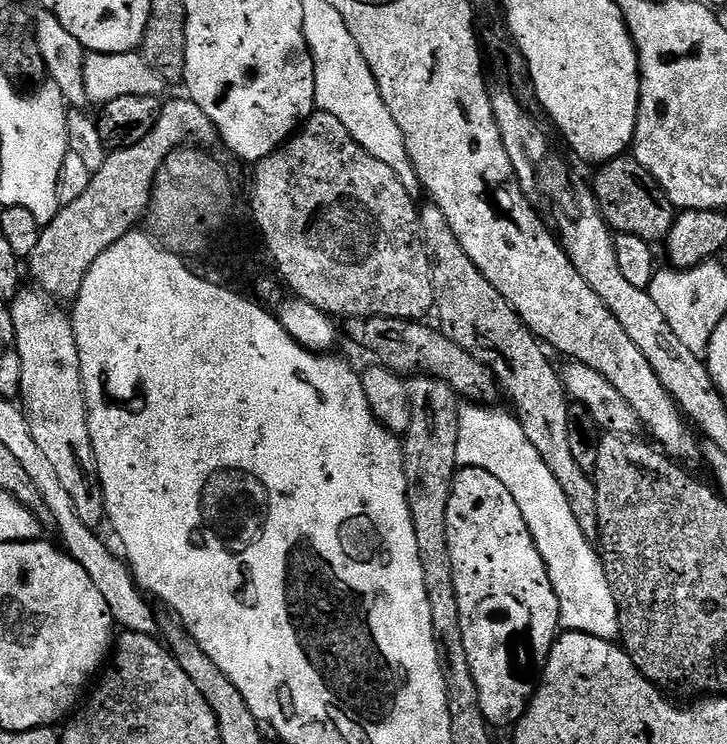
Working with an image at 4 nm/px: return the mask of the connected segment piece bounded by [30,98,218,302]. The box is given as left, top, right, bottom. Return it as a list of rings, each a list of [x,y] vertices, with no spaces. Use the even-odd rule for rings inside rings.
[[[191,98],[183,99],[172,100],[169,104],[165,103],[161,107],[160,117],[154,130],[150,130],[150,134],[146,134],[146,138],[142,138],[142,142],[138,142],[138,146],[109,151],[104,165],[93,171],[92,181],[90,186],[86,186],[85,193],[75,202],[63,205],[56,217],[49,224],[43,225],[38,238],[38,246],[34,246],[34,254],[30,257],[30,264],[32,264],[30,276],[36,279],[35,287],[44,295],[52,297],[57,302],[75,301],[82,290],[82,282],[86,278],[90,266],[94,266],[94,262],[98,262],[98,258],[102,254],[106,254],[106,250],[110,250],[110,246],[114,246],[114,242],[118,242],[126,233],[133,231],[139,225],[136,224],[139,220],[141,223],[147,217],[156,175],[162,162],[166,162],[168,155],[181,147],[187,141],[184,140],[187,136],[192,139],[189,141],[200,146],[208,146],[204,144],[210,143],[212,139],[214,141],[217,139],[218,133],[210,122],[210,118],[206,118],[206,114]]]

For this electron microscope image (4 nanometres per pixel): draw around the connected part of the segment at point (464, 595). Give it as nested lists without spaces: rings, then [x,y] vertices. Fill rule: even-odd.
[[[461,467],[452,480],[450,490],[450,506],[446,506],[446,538],[450,542],[450,562],[454,566],[454,586],[458,594],[458,614],[462,622],[462,642],[466,646],[466,658],[470,658],[470,670],[474,674],[474,682],[478,686],[478,698],[482,702],[482,714],[488,719],[489,725],[519,724],[524,711],[531,704],[533,696],[536,695],[538,681],[544,675],[544,667],[548,661],[548,655],[558,635],[560,628],[560,603],[556,597],[554,586],[548,577],[548,567],[542,562],[542,554],[538,554],[534,538],[526,526],[526,518],[522,518],[522,510],[518,510],[518,502],[514,502],[514,494],[481,468]]]

